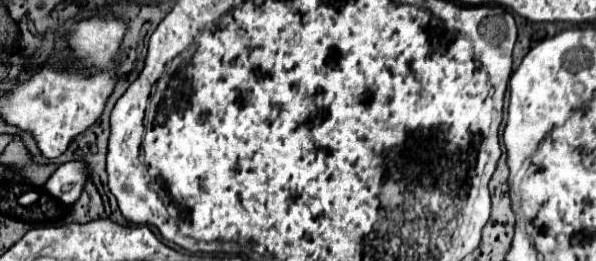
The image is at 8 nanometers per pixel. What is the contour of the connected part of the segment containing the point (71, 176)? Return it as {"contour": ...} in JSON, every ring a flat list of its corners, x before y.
{"contour":[[69,161,65,165,59,165,53,175,49,177,49,181,43,185,43,189,59,199,65,205,65,213,69,211,69,207,79,199,83,185,85,185,85,171,81,169,83,163,77,161]]}

